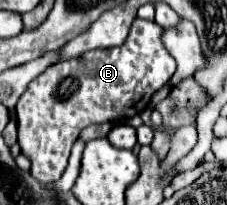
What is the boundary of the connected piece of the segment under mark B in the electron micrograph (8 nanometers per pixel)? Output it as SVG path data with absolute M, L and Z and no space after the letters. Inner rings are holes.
M136 17L128 39L120 47L94 49L72 61L54 63L28 85L28 89L18 99L18 105L16 105L18 145L20 145L22 155L26 155L32 163L30 173L34 179L38 179L42 185L48 185L62 177L62 173L68 165L70 149L84 127L88 127L92 123L130 119L146 109L152 93L158 91L174 75L174 69L176 69L176 63L174 63L172 55L166 51L166 47L162 45L160 35L162 35L162 27L156 25L156 21L146 21L146 19Z

